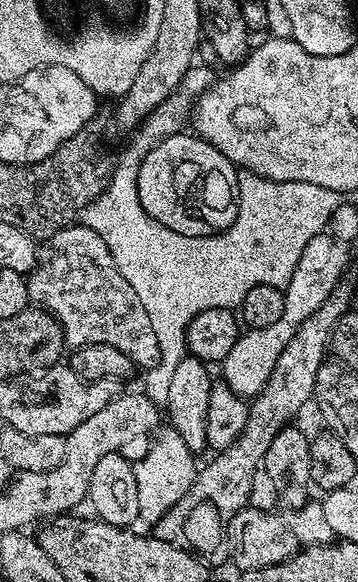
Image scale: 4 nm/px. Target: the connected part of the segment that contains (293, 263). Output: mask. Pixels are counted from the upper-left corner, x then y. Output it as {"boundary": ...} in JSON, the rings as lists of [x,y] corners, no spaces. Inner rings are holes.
{"boundary":[[[243,172],[239,174],[237,216],[229,229],[209,236],[177,236],[177,232],[173,236],[149,236],[147,244],[143,246],[143,258],[127,260],[127,274],[135,274],[133,289],[139,294],[141,304],[145,306],[157,334],[160,358],[158,365],[149,370],[149,376],[159,388],[166,388],[169,384],[173,359],[188,357],[187,325],[193,316],[209,308],[230,310],[238,307],[245,300],[245,292],[261,284],[286,287],[293,276],[293,270],[297,268],[297,260],[301,260],[301,252],[305,252],[305,244],[309,244],[313,236],[328,229],[333,212],[340,205],[341,194],[338,190],[304,182],[274,182],[262,178],[260,174]]]}

